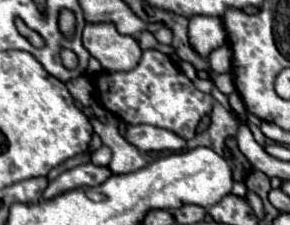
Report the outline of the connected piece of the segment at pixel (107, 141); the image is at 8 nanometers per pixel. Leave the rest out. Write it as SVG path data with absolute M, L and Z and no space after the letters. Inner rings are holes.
M112 115L108 119L108 123L94 125L94 129L102 137L102 143L112 149L112 161L108 165L112 169L112 173L122 175L122 173L130 173L130 171L136 171L136 169L148 165L148 157L144 153L140 153L132 143L128 143L118 133L118 123L112 123Z

